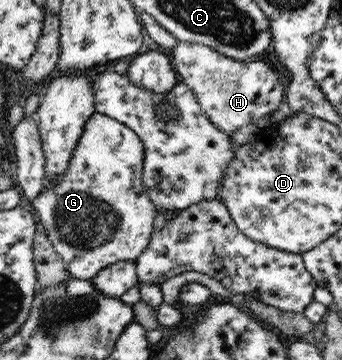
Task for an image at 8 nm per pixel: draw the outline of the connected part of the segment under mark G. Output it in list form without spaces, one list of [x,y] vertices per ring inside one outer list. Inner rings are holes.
[[[93,113],[84,126],[68,169],[56,183],[44,183],[30,207],[39,216],[39,224],[45,228],[56,253],[67,264],[67,270],[73,278],[91,280],[101,269],[116,262],[137,261],[150,245],[149,234],[153,232],[153,220],[158,208],[155,208],[153,198],[143,188],[143,172],[143,140],[136,131],[119,119]]]

